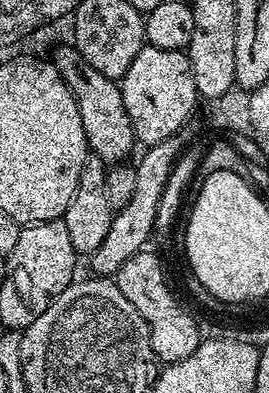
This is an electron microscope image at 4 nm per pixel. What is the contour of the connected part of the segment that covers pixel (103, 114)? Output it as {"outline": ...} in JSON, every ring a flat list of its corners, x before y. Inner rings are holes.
{"outline":[[57,43,51,49,50,59,58,74,62,74,70,94,74,94,74,102,78,102,78,114,82,118,82,130,86,134,89,153,108,166,127,161,127,156,131,154,132,147,137,147,138,141,130,114,126,114,126,106,122,102,119,83,106,78,106,74,98,74,98,70,94,70,94,66,82,58,75,43]]}

